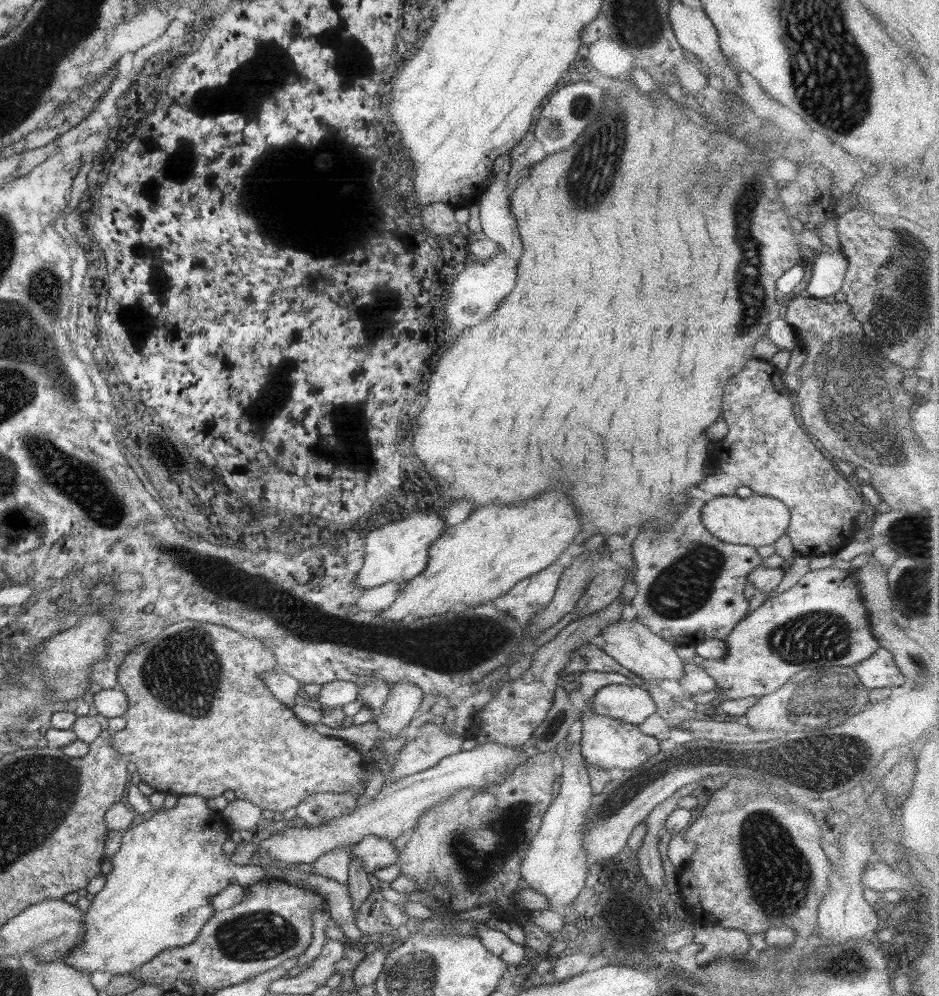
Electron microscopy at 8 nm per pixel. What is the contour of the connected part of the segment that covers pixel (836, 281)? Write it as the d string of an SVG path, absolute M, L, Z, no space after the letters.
M823 248L813 252L811 277L805 290L809 297L822 299L839 291L846 271L846 260L841 253Z

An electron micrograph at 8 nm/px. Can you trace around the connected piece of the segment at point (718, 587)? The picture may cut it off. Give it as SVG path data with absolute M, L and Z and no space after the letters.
M691 499L683 504L679 504L677 511L675 511L675 519L673 519L671 523L667 523L667 527L661 527L661 529L659 529L659 527L655 526L660 522L651 521L651 524L643 526L643 530L641 530L637 536L633 536L635 540L633 540L633 542L629 540L627 545L631 551L632 561L634 563L634 576L632 580L636 586L636 592L630 600L630 605L636 610L635 619L640 624L649 627L649 631L653 632L653 634L677 647L695 646L711 638L724 640L725 636L731 632L731 629L739 622L739 620L744 619L746 616L748 601L743 597L743 588L745 588L745 585L747 584L747 574L749 574L755 566L758 566L761 560L760 556L756 553L756 549L753 547L745 545L730 545L721 542L717 537L713 537L713 535L709 534L700 521L700 508L704 503L705 502L703 501Z

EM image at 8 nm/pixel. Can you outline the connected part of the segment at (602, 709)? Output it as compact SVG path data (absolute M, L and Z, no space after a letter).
M637 682L631 685L609 684L599 688L589 702L595 713L609 716L615 720L625 721L627 724L641 724L650 714L655 712L655 704L646 690L638 687Z

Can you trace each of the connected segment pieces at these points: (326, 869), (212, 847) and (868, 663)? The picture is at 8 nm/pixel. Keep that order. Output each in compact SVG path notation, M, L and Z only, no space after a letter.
M352 846L323 852L310 866L318 876L333 880L337 885L348 885L348 865L351 862L350 848Z
M179 795L171 810L162 809L145 822L124 830L119 851L110 856L112 868L104 876L104 886L83 913L82 942L62 959L65 965L89 974L94 970L102 970L107 976L111 972L113 976L131 974L166 949L193 942L214 912L211 898L232 883L243 884L237 878L241 866L232 864L222 850L230 832L219 812L209 810L207 800L196 795Z
M881 646L869 658L852 667L864 688L891 688L906 682L893 662L891 652Z

